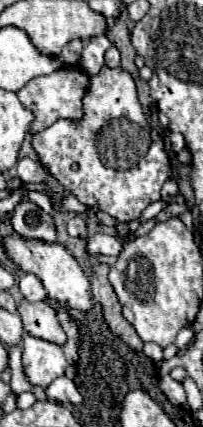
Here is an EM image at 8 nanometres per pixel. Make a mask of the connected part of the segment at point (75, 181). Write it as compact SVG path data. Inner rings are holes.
M103 66L99 74L89 78L89 88L83 96L83 118L79 120L57 120L49 128L33 134L33 150L41 164L67 188L81 204L101 210L113 216L117 222L139 220L141 212L155 200L161 198L163 184L173 178L169 156L163 148L163 138L151 128L143 106L137 100L137 90L131 74L123 68Z

